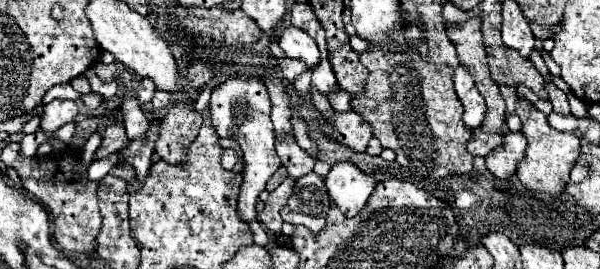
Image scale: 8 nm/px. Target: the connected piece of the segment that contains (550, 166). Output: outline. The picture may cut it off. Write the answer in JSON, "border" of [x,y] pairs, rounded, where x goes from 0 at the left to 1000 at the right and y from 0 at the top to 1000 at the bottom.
{"border":[[[873,361],[863,368],[863,428],[870,442],[870,494],[880,517],[877,576],[873,576],[870,606],[863,613],[863,665],[880,703],[903,710],[910,725],[927,732],[940,710],[950,628],[957,621],[957,606],[967,576],[967,517],[953,494],[937,494],[937,487],[927,487],[923,472],[917,472],[910,450],[910,428],[903,413],[897,413],[890,390],[883,390]]]}

